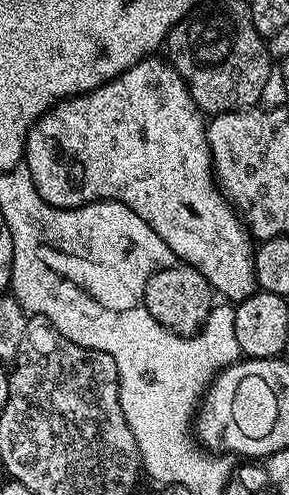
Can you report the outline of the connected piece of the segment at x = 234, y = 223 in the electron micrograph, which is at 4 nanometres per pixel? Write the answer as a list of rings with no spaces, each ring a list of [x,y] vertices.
[[[163,56],[144,57],[134,67],[130,67],[125,73],[118,75],[113,81],[108,81],[102,87],[89,93],[79,93],[77,97],[66,97],[63,101],[57,101],[48,112],[43,113],[36,120],[36,124],[28,132],[28,142],[24,145],[23,164],[28,166],[30,175],[34,179],[34,187],[38,187],[38,195],[42,195],[46,203],[59,209],[77,209],[78,206],[88,205],[91,201],[121,201],[126,207],[130,207],[130,211],[134,211],[134,215],[146,219],[146,223],[154,227],[154,235],[158,235],[158,239],[162,239],[162,243],[166,243],[166,247],[170,247],[170,251],[183,264],[192,265],[197,269],[219,296],[221,293],[222,296],[229,297],[232,303],[239,303],[245,301],[251,293],[257,292],[254,238],[248,232],[247,225],[238,216],[232,202],[224,196],[219,184],[214,180],[205,114],[201,113],[194,103],[186,83],[180,78],[172,62]]]

